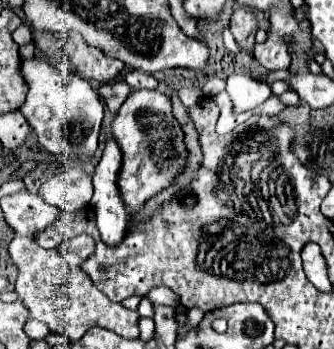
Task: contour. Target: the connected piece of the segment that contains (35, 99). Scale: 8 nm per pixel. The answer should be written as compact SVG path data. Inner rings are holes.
M45 57L23 61L21 75L29 85L29 91L19 111L37 133L39 145L51 153L69 153L83 159L93 157L103 119L103 103L91 83L71 71L61 71L55 65L49 65Z

